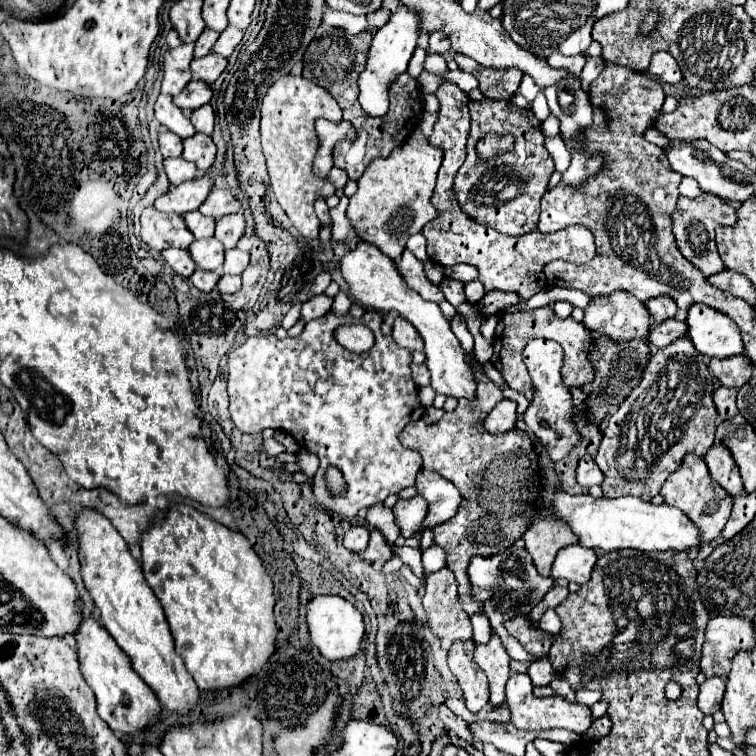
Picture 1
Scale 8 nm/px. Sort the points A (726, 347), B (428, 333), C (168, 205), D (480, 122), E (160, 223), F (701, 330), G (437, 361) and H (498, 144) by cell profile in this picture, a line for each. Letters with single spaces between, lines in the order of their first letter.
A F
B G
C
D
E
H

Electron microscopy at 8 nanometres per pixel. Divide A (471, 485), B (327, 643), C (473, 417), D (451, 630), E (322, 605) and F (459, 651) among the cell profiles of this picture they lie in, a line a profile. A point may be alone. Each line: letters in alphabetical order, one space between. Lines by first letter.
A C
B E
D
F

